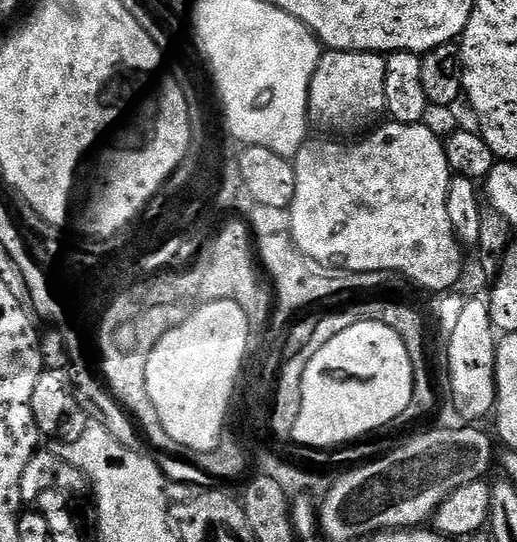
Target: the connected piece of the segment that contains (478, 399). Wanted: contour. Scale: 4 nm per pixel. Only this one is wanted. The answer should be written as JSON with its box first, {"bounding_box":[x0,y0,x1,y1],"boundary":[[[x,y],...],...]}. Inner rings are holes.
{"bounding_box":[448,298,498,421],"boundary":[[[469,298],[458,325],[448,338],[448,379],[452,382],[452,403],[464,421],[480,421],[493,414],[496,406],[496,345],[498,332],[492,326],[487,298]]]}

